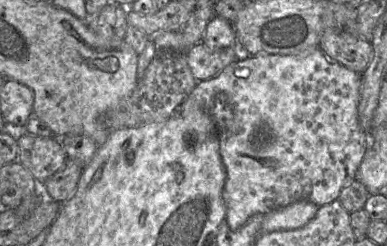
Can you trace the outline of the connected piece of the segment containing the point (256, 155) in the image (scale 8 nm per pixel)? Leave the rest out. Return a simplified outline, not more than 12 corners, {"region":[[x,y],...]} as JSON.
{"region":[[241,53],[177,108],[210,117],[225,221],[356,179],[361,74]]}

